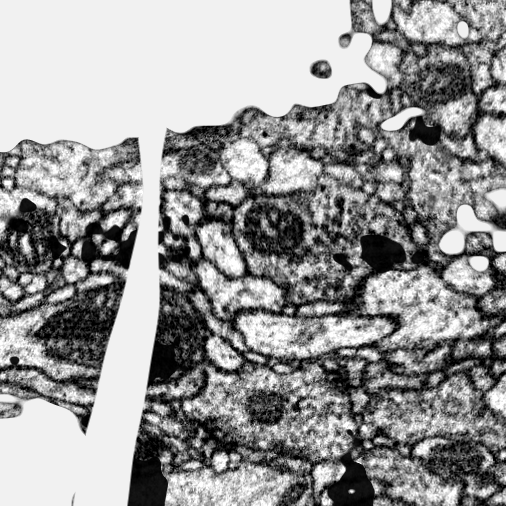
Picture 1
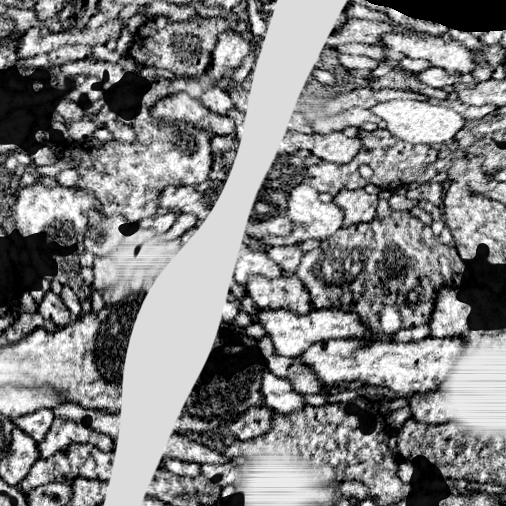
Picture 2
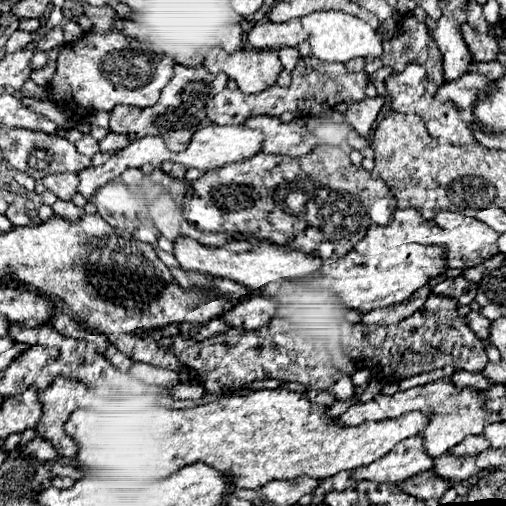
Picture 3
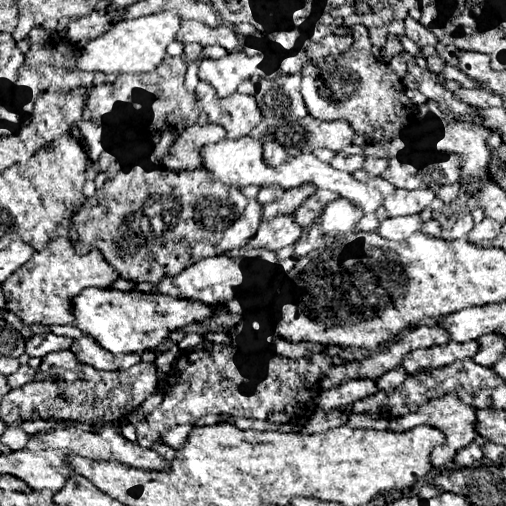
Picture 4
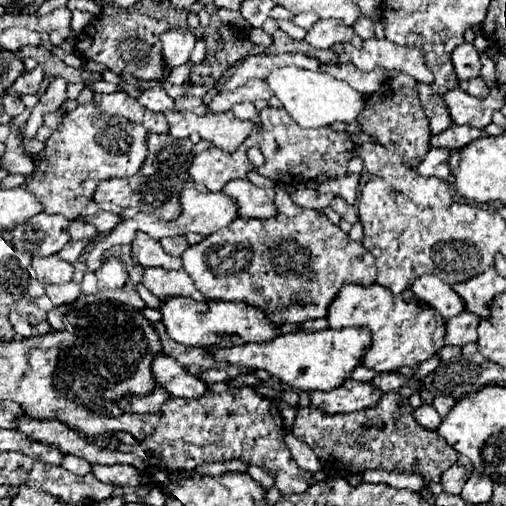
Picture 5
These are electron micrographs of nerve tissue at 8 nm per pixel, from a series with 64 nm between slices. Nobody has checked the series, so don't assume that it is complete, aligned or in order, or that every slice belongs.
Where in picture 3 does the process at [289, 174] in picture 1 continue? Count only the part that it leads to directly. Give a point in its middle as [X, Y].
[292, 140]

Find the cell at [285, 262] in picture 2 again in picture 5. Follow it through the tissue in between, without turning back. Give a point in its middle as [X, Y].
[174, 246]

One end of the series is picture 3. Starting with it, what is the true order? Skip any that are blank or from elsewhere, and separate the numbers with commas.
3, 4, 5, 2, 1

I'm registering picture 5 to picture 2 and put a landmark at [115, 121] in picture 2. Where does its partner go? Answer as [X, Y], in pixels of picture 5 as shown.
[51, 119]

